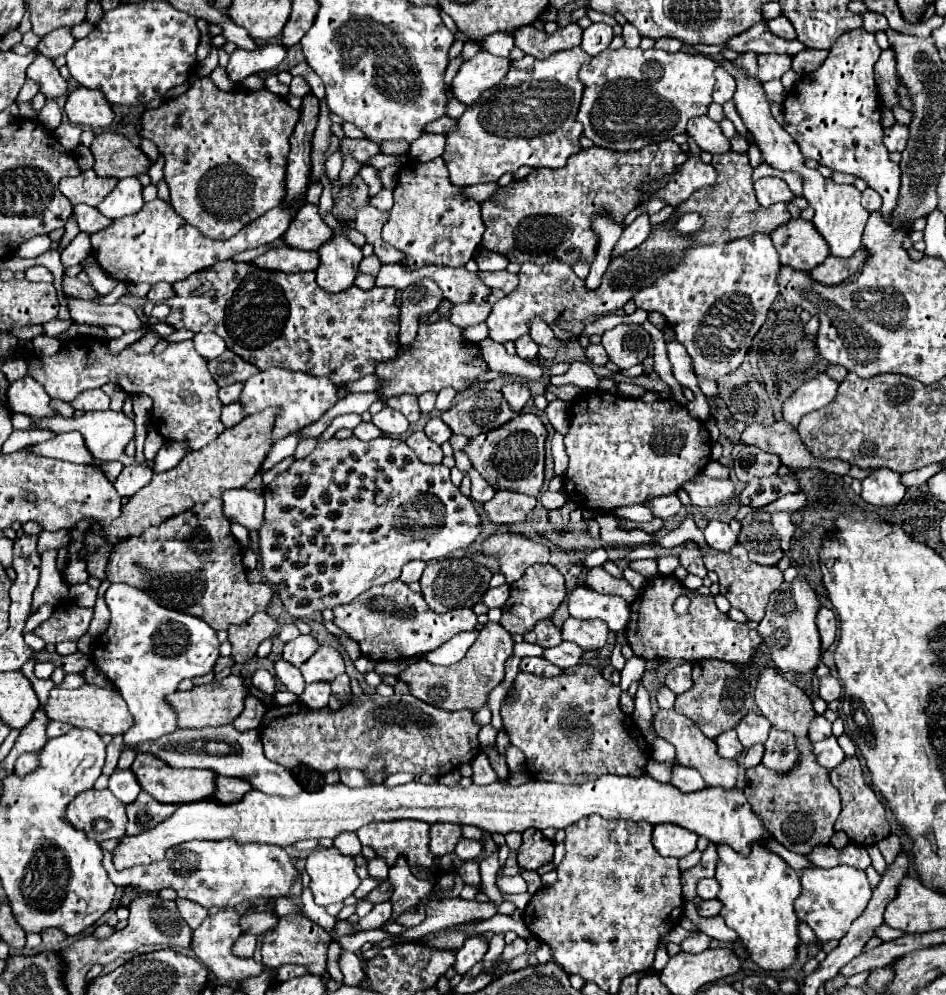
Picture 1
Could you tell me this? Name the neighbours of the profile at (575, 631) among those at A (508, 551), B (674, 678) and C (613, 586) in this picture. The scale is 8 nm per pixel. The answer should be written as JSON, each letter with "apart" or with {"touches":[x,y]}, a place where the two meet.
{"A":"apart","B":"apart","C":"apart"}

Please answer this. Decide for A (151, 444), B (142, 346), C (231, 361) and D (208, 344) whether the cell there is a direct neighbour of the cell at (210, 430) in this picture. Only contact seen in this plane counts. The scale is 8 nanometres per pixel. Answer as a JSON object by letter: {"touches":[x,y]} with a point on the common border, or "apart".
{"A":{"touches":[159,433]},"B":{"touches":[139,353]},"C":{"touches":[211,375]},"D":{"touches":[197,351]}}

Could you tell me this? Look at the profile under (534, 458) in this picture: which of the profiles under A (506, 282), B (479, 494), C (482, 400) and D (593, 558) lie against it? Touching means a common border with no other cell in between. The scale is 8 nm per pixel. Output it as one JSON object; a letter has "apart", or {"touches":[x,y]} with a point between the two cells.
{"A":"apart","B":{"touches":[484,478]},"C":{"touches":[496,428]},"D":"apart"}

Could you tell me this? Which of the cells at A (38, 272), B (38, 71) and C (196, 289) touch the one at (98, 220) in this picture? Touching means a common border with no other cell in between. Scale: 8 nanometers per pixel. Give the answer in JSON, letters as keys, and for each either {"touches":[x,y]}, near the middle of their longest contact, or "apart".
{"A":"apart","B":"apart","C":"apart"}

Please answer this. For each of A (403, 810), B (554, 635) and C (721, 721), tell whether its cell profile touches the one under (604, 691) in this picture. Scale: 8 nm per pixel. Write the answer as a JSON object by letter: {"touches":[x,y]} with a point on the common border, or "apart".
{"A":{"touches":[587,781]},"B":"apart","C":"apart"}

